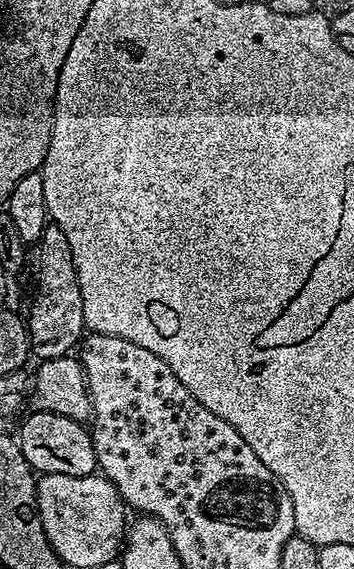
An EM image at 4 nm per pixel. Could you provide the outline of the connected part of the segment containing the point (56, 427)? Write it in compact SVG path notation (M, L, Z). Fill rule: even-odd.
M32 411L32 414L20 425L18 444L22 455L28 460L28 466L37 474L91 477L97 472L92 434L73 417Z

